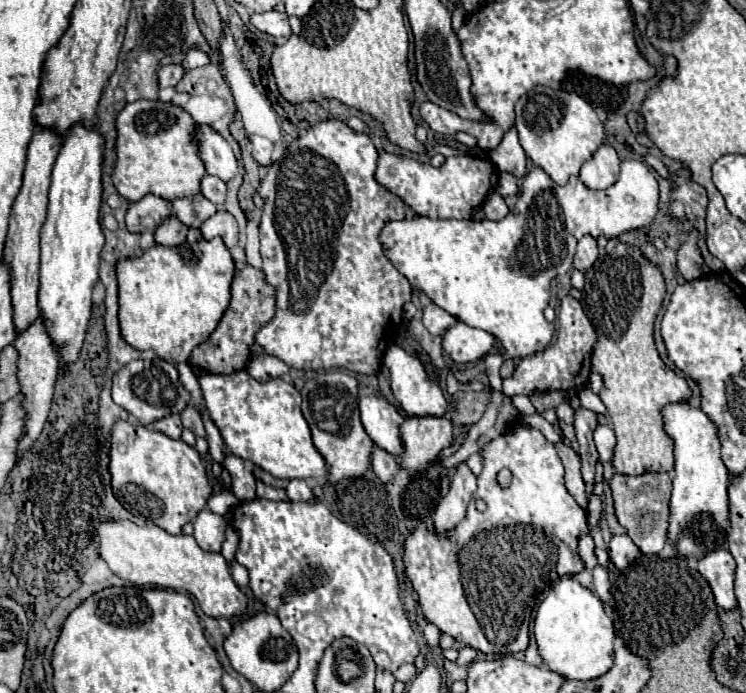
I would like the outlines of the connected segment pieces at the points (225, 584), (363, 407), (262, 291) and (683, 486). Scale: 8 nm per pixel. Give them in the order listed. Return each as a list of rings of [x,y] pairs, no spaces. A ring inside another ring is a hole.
[[[106,520],[96,528],[96,540],[100,558],[116,576],[130,584],[188,592],[198,600],[202,612],[212,618],[234,618],[246,612],[248,598],[234,584],[230,566],[222,554],[204,552],[194,536],[174,536],[156,524],[138,526],[130,520]]]
[[[360,396],[358,406],[366,434],[376,446],[382,446],[386,452],[398,456],[402,448],[398,430],[404,416],[384,396]]]
[[[234,260],[236,274],[232,280],[232,298],[230,304],[214,330],[214,340],[206,340],[198,344],[188,364],[202,374],[232,374],[246,366],[248,362],[248,346],[254,342],[256,332],[274,318],[276,312],[276,288],[266,280],[260,268],[252,268],[246,262]]]
[[[684,402],[666,404],[662,408],[664,430],[674,440],[674,488],[670,498],[670,528],[668,538],[680,558],[702,558],[718,550],[728,534],[728,484],[730,476],[722,462],[720,438],[716,422],[700,408]]]

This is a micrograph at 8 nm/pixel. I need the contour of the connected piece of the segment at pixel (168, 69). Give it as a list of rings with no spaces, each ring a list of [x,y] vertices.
[[[162,66],[158,70],[158,88],[168,88],[168,86],[176,86],[178,80],[182,78],[184,74],[184,68],[182,66]]]

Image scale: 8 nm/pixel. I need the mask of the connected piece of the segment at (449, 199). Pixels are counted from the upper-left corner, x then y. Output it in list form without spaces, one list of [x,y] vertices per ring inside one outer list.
[[[380,154],[376,180],[400,196],[418,216],[470,218],[472,210],[478,208],[496,186],[498,174],[492,162],[476,156],[450,156],[440,168],[432,168],[430,164],[420,164],[406,156]]]

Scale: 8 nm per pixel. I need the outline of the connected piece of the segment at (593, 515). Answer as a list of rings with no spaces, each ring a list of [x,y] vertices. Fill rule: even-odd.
[[[591,496],[588,508],[586,508],[586,514],[588,514],[588,524],[590,524],[592,528],[598,526],[598,520],[600,520],[602,514],[600,497]]]

